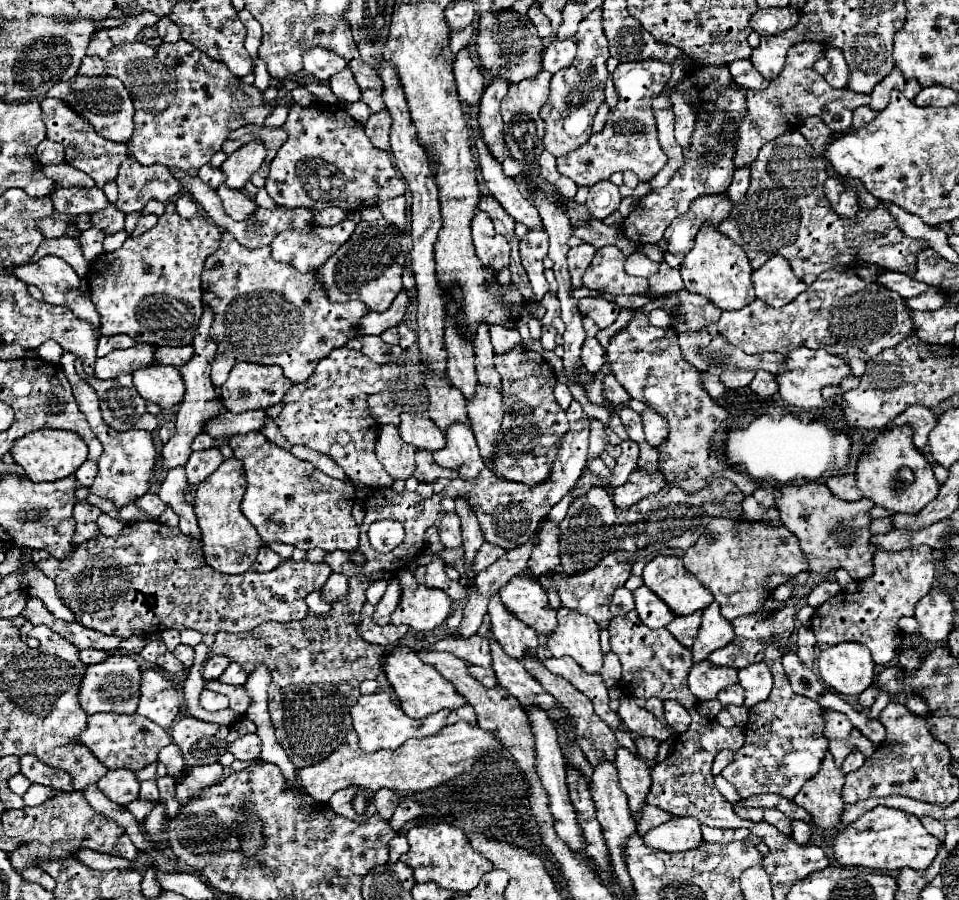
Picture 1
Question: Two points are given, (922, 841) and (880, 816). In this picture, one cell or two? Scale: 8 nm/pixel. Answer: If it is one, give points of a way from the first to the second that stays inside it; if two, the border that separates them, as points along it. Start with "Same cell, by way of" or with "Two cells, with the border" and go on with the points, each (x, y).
Same cell, by way of (910, 836)

